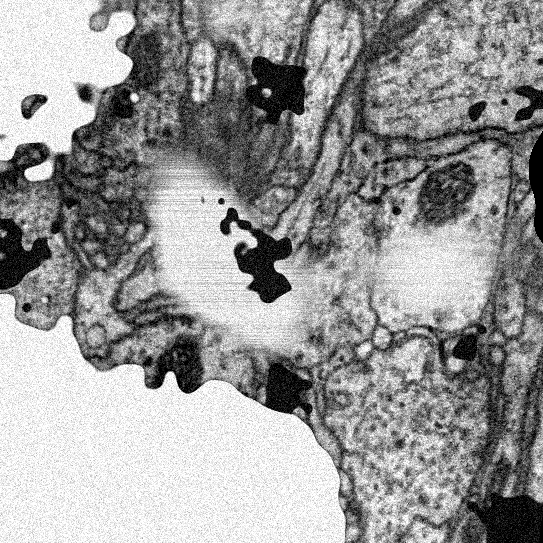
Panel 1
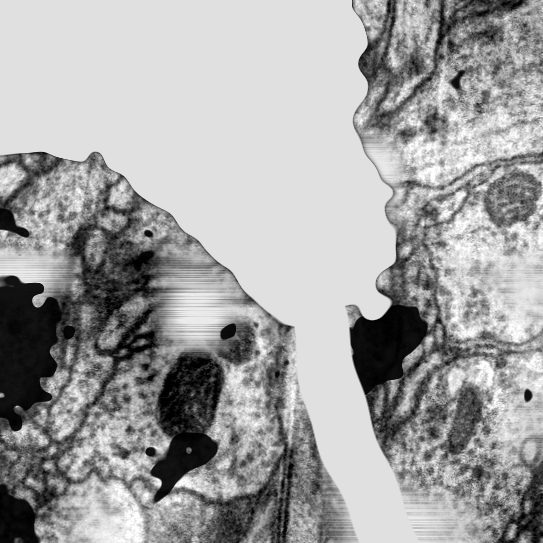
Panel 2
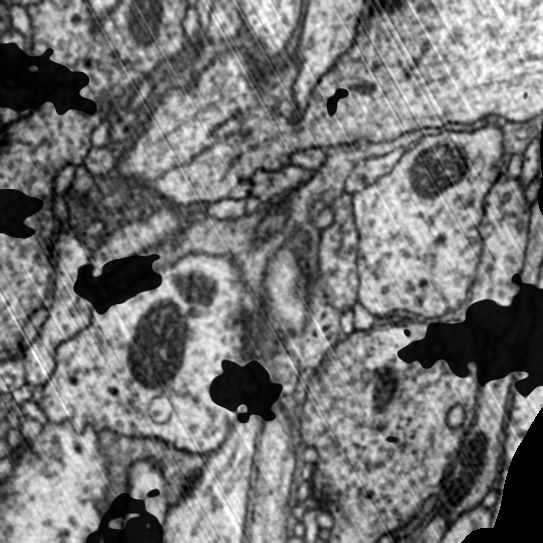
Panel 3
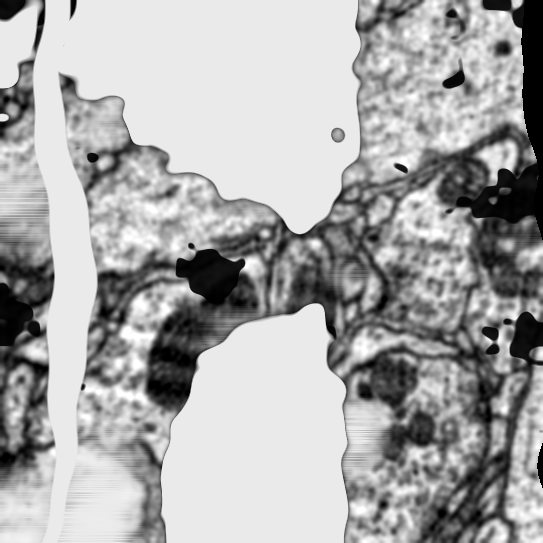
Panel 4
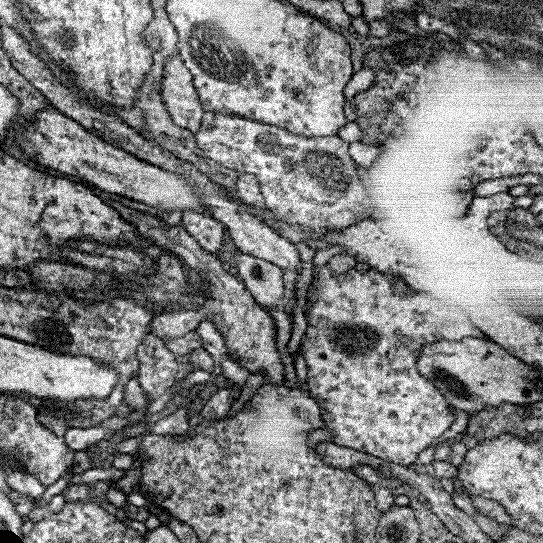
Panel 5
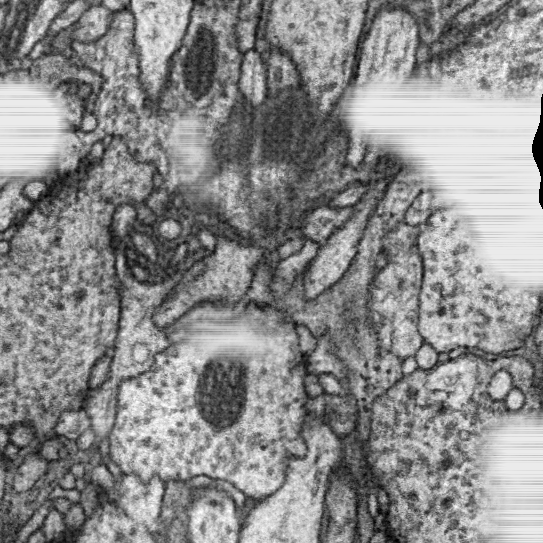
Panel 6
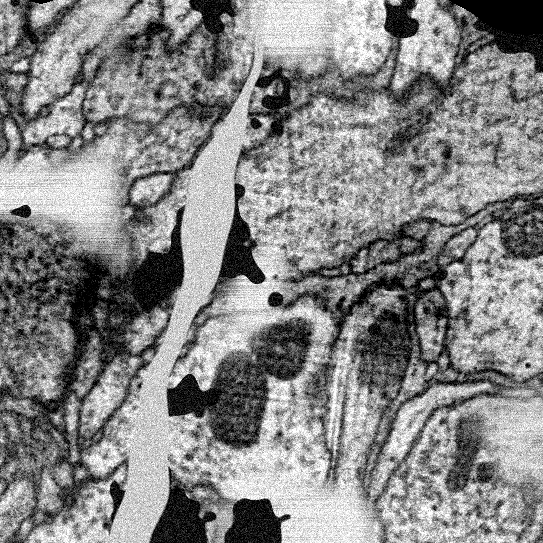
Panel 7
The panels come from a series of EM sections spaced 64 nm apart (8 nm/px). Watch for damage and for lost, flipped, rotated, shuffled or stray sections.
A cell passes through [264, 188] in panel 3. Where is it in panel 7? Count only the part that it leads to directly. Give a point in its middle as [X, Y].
[384, 251]

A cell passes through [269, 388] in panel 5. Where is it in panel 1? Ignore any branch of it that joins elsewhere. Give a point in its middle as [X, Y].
[96, 300]

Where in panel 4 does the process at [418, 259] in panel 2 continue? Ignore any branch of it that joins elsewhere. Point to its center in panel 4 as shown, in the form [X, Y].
[352, 275]

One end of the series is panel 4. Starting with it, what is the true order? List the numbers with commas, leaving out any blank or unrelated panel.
4, 7, 2, 3, 6, 1, 5

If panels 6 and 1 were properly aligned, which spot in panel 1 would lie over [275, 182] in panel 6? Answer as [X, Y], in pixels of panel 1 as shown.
[226, 164]

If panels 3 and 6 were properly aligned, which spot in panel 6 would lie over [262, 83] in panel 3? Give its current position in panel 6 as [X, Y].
[320, 122]

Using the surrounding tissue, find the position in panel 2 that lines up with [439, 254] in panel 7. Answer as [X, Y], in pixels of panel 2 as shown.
[425, 219]

